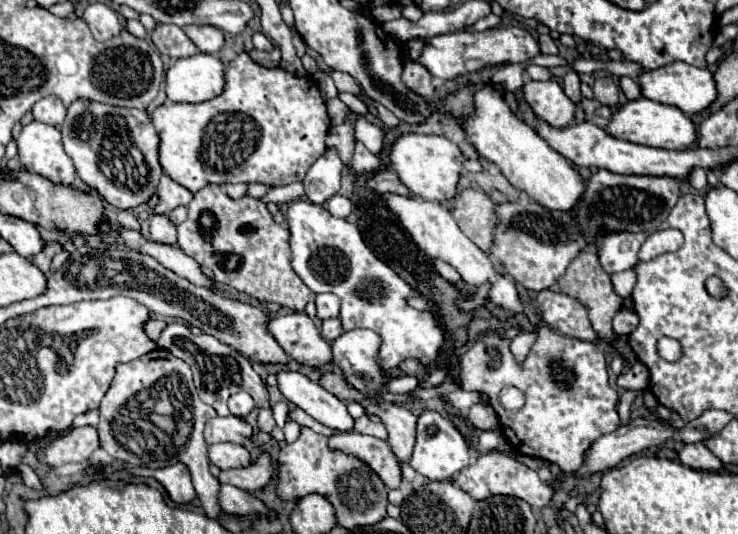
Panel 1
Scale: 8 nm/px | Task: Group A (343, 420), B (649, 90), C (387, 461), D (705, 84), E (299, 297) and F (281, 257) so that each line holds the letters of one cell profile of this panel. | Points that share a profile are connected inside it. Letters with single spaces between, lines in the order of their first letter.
A
B D
C
E F

